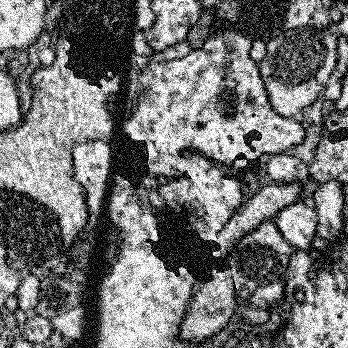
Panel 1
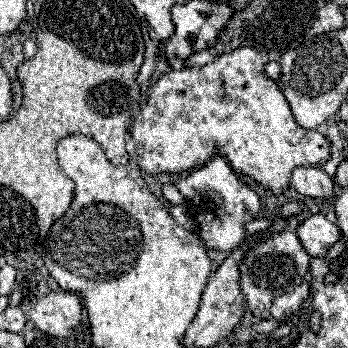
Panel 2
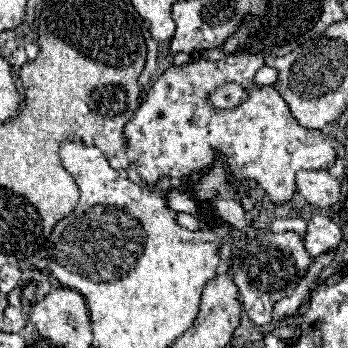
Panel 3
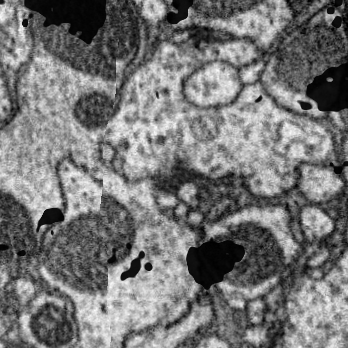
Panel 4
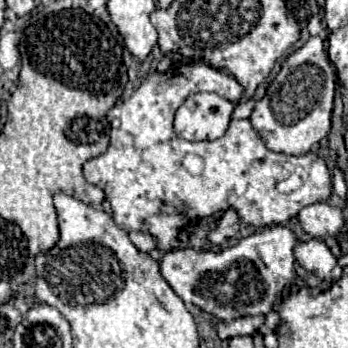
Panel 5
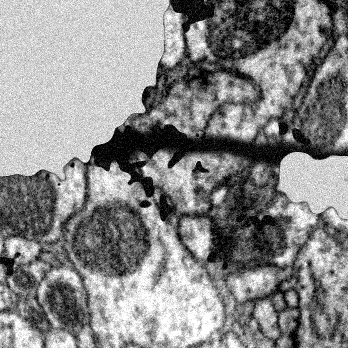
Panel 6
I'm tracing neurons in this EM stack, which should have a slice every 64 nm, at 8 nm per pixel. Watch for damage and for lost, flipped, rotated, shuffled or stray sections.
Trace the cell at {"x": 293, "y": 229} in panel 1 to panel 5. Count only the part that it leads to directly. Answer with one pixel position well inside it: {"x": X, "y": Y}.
{"x": 313, "y": 255}

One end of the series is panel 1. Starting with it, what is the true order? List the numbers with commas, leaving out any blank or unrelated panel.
1, 2, 3, 4, 5, 6

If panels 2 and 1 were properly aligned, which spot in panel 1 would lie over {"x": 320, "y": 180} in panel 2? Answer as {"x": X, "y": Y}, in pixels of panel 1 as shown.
{"x": 300, "y": 170}

